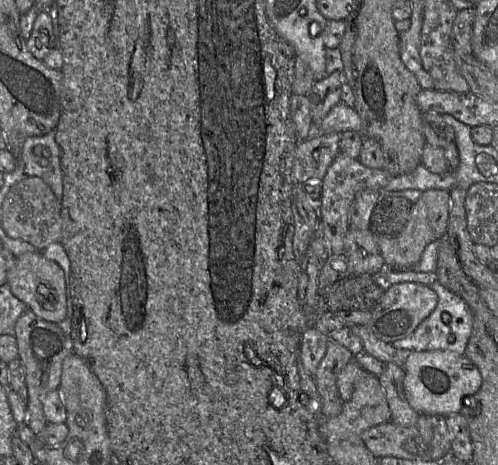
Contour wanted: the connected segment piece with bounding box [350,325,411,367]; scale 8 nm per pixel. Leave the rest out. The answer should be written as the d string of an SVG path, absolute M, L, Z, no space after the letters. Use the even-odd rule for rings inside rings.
M354 325L350 327L354 334L361 339L364 352L384 363L394 363L403 367L411 354L410 350L396 349L391 343L378 339L366 325Z

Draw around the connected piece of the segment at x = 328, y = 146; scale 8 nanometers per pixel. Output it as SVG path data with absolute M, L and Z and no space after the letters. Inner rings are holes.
M318 132L301 141L293 162L294 183L322 180L339 153L340 133Z

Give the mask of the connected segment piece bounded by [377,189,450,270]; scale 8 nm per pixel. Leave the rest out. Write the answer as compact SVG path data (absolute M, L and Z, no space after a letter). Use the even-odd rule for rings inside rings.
M428 189L413 203L411 215L405 228L394 237L377 237L377 244L385 264L400 270L411 270L423 254L426 246L446 236L450 207L450 191Z

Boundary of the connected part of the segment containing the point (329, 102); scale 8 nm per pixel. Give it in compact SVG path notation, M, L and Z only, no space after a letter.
M335 71L314 82L309 93L311 119L314 126L318 126L328 112L341 102L343 83L342 71Z

